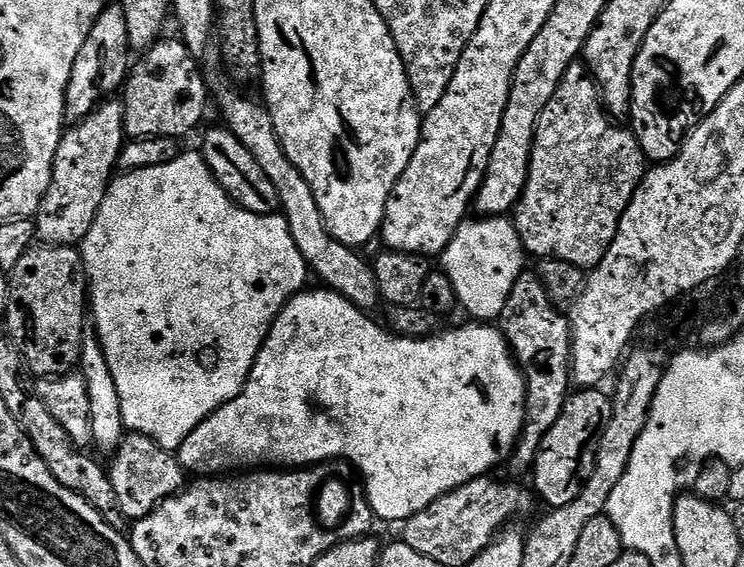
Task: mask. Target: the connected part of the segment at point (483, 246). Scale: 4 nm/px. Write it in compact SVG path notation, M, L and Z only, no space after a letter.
M503 216L469 218L442 253L442 271L454 286L459 307L465 308L473 321L496 322L510 298L510 290L514 290L514 282L518 282L526 270L524 259L524 243L511 219Z

